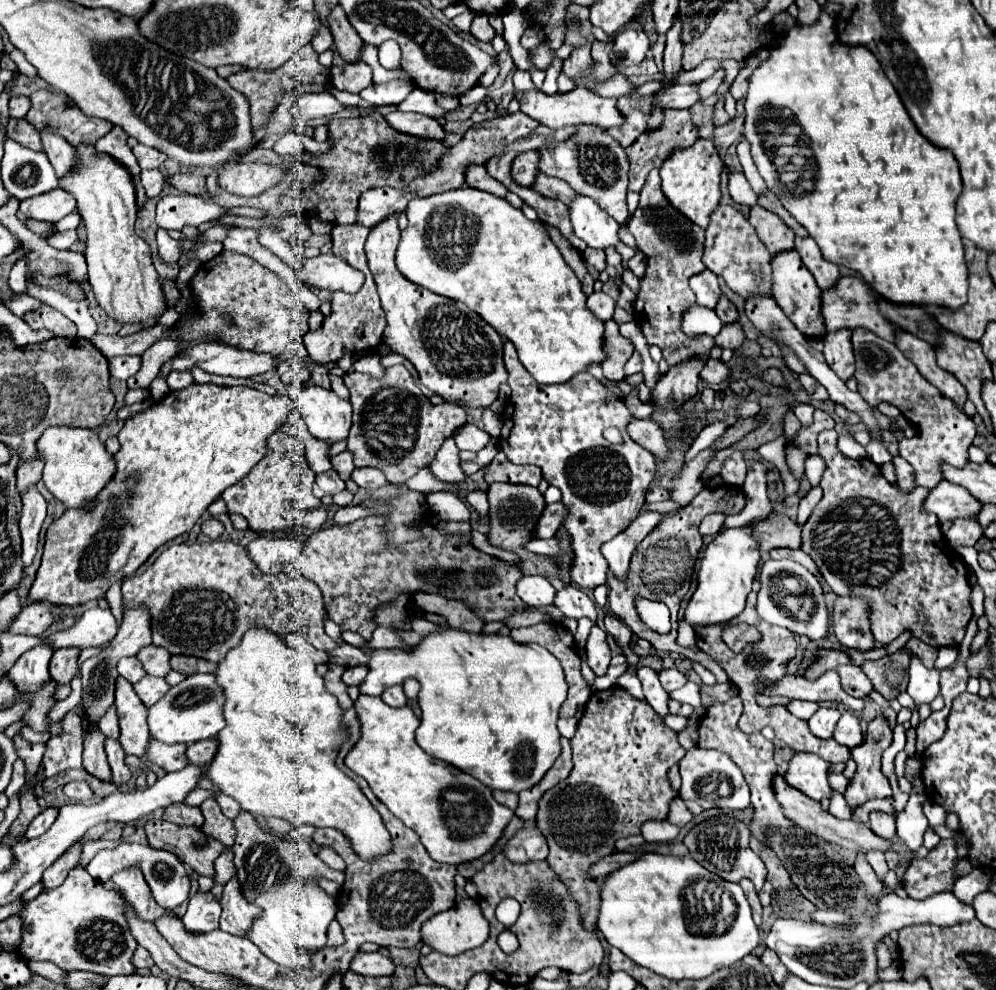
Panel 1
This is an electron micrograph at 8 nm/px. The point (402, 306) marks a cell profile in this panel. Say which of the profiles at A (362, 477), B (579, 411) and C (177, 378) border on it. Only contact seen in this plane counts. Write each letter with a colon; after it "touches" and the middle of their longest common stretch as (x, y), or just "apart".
A: apart
B: touches (503, 362)
C: apart

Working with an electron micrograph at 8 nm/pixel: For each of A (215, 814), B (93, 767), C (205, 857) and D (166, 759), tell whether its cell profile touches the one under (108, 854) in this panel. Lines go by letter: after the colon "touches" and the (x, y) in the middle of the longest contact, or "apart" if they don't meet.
A: apart
B: apart
C: touches (167, 850)
D: apart

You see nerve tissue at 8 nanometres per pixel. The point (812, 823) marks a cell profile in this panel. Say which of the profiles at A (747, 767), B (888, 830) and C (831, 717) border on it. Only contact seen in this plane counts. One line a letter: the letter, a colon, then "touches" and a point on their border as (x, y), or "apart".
A: touches (778, 802)
B: touches (876, 834)
C: apart

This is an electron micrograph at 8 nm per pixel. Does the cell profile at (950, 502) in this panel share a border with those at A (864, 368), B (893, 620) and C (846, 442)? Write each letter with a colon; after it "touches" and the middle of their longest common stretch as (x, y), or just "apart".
A: touches (936, 484)
B: touches (929, 511)
C: apart

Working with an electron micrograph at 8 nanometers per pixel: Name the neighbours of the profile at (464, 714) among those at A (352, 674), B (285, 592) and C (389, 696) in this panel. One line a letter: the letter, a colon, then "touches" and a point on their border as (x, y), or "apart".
A: touches (358, 665)
B: touches (328, 635)
C: touches (389, 687)

